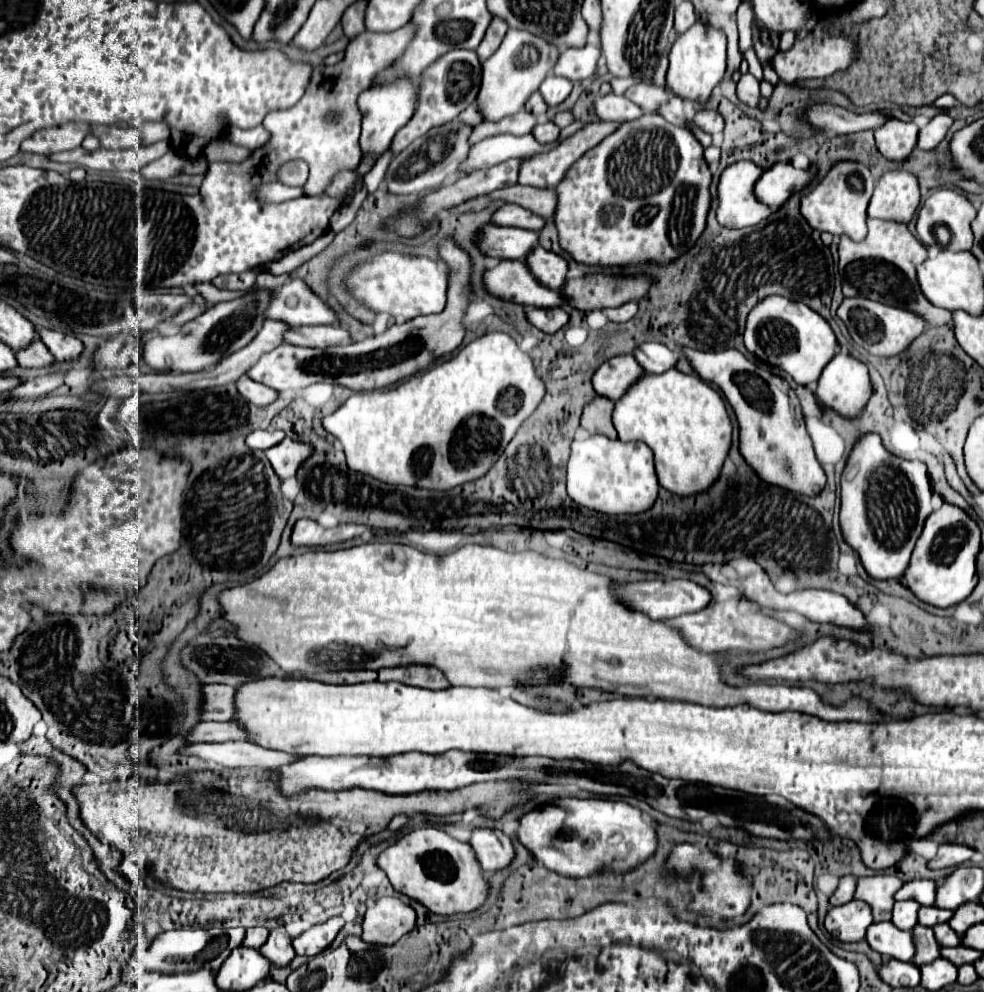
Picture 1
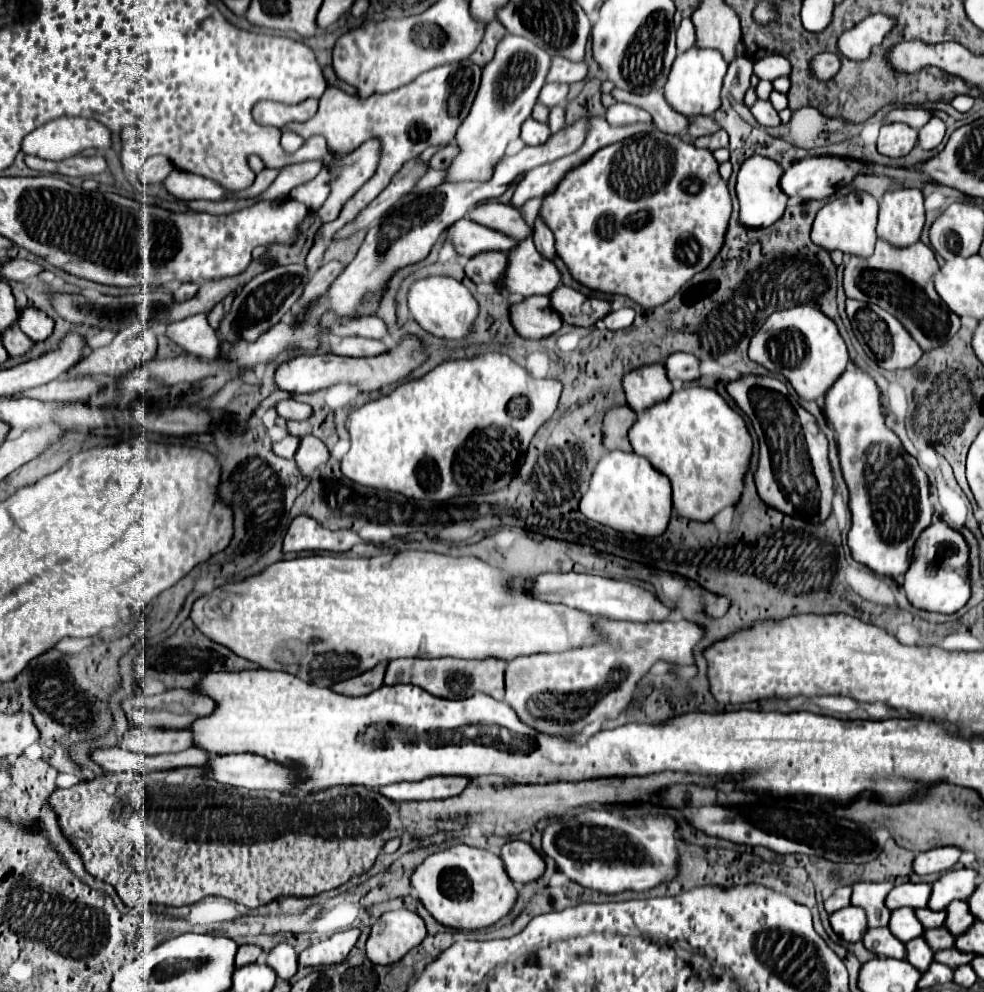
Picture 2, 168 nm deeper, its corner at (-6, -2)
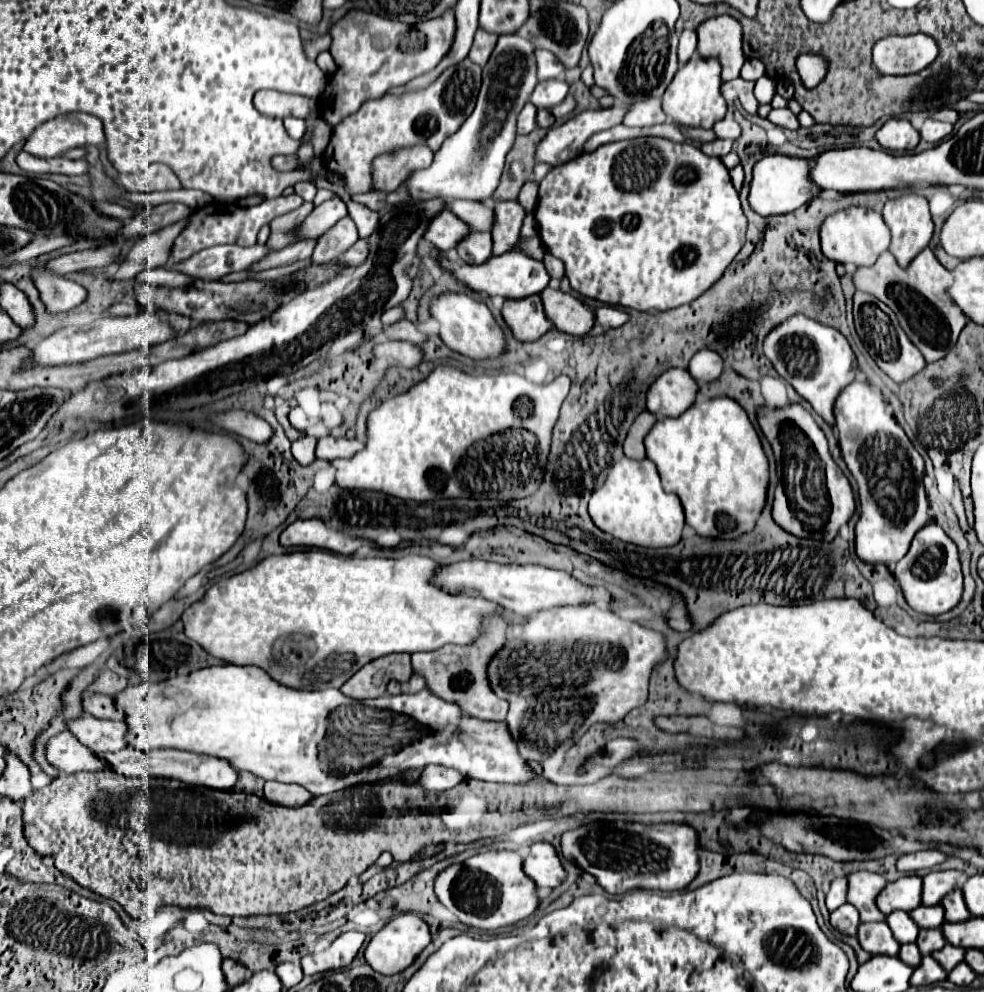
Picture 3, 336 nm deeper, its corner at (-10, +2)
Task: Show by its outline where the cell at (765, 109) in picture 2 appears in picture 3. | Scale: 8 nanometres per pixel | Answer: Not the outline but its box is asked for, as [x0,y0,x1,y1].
[767,109,799,129]

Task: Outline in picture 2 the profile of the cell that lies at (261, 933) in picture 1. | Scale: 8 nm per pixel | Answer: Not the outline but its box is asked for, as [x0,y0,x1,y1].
[235,945,263,965]

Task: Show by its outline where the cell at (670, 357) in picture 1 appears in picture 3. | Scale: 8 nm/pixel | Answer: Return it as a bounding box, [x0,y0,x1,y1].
[689,349,723,383]

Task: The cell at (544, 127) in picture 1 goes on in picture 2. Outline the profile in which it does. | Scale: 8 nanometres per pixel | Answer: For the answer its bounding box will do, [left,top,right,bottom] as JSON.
[521,119,551,145]

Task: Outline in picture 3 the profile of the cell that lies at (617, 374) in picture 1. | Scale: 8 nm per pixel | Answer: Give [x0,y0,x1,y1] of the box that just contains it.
[647,369,697,417]

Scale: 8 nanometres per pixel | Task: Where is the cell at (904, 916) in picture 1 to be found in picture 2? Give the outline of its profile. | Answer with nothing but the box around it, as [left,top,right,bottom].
[889,907,925,943]

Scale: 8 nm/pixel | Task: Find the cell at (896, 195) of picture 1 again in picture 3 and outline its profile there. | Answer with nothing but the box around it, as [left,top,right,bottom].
[883,195,933,267]

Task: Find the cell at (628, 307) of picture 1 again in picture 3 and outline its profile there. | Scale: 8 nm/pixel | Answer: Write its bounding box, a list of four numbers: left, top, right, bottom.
[595,307,629,327]

